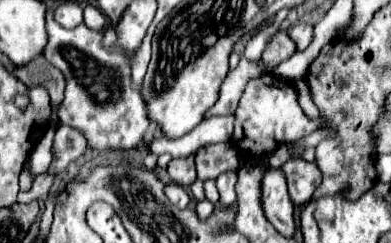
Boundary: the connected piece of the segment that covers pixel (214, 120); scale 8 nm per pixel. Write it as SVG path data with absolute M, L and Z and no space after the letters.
M233 115L227 117L211 117L203 121L199 127L195 127L191 133L179 137L179 139L159 139L151 143L151 153L171 153L171 157L185 157L189 153L195 153L203 145L211 143L225 143L231 139L233 133Z

